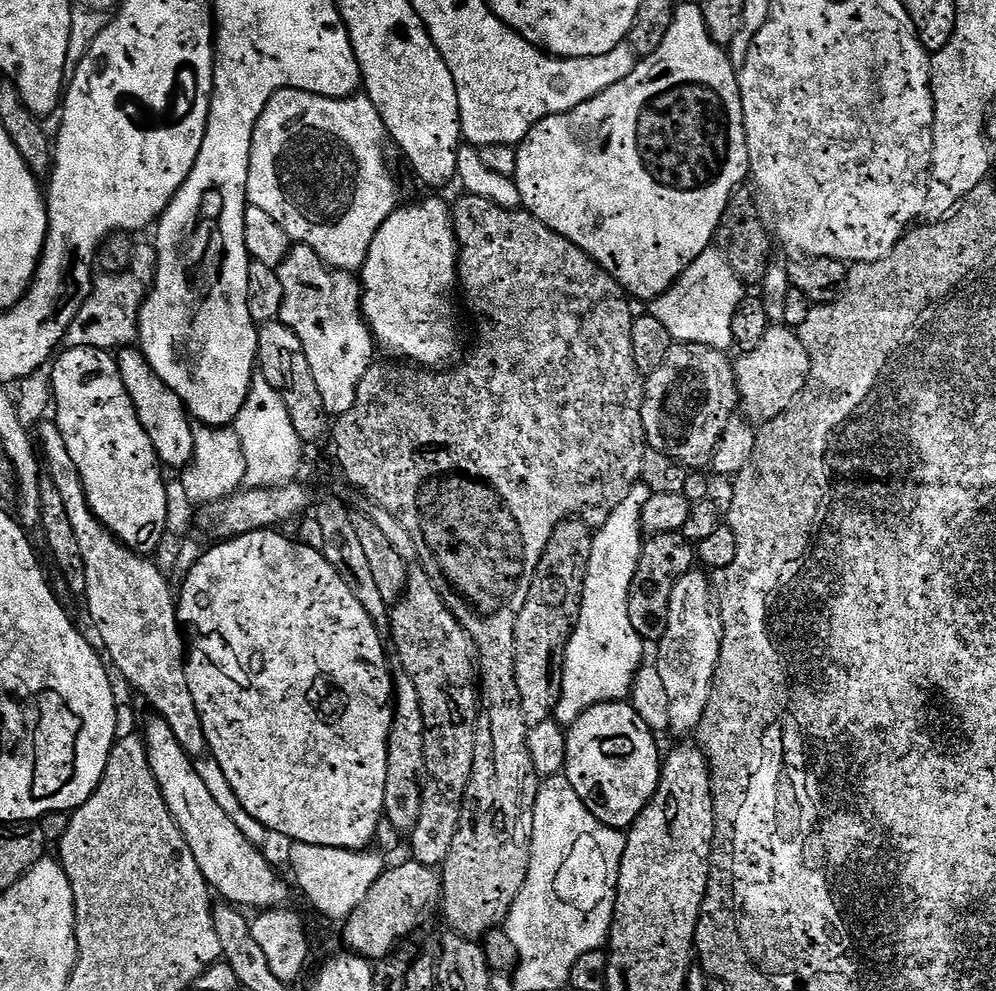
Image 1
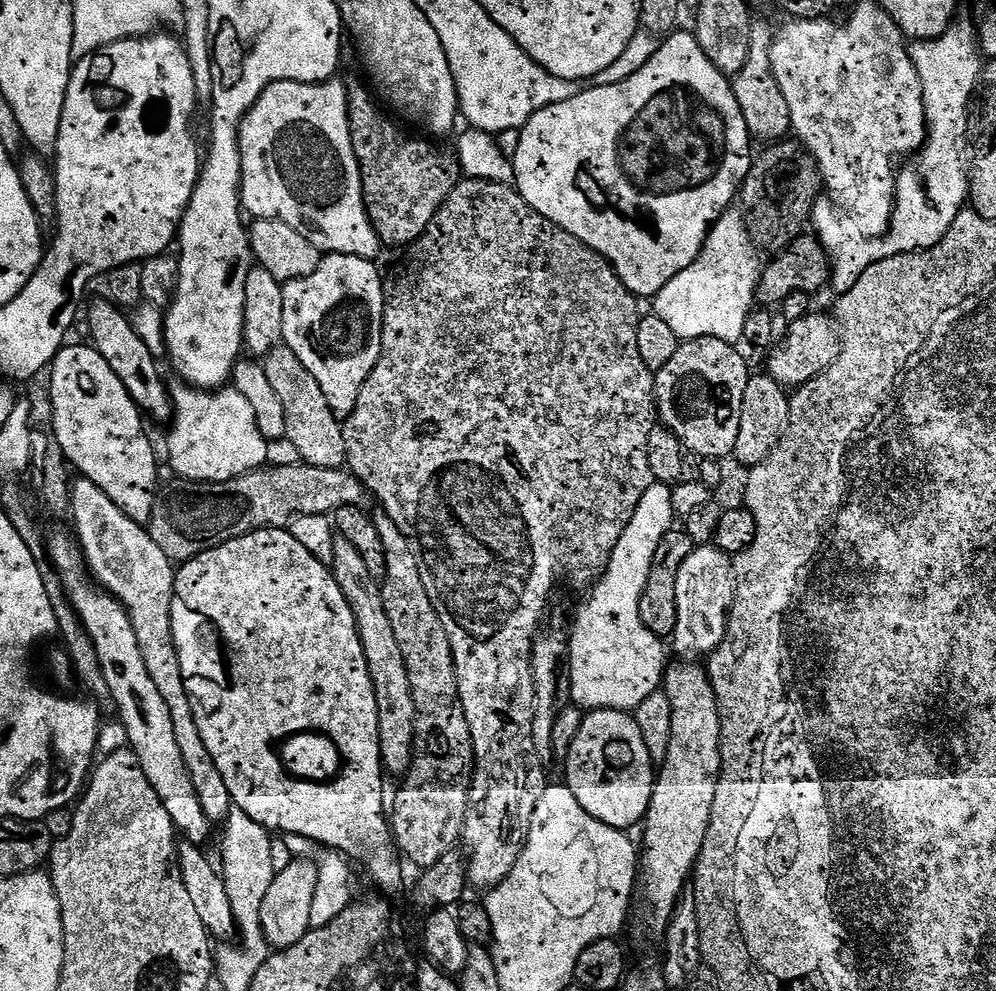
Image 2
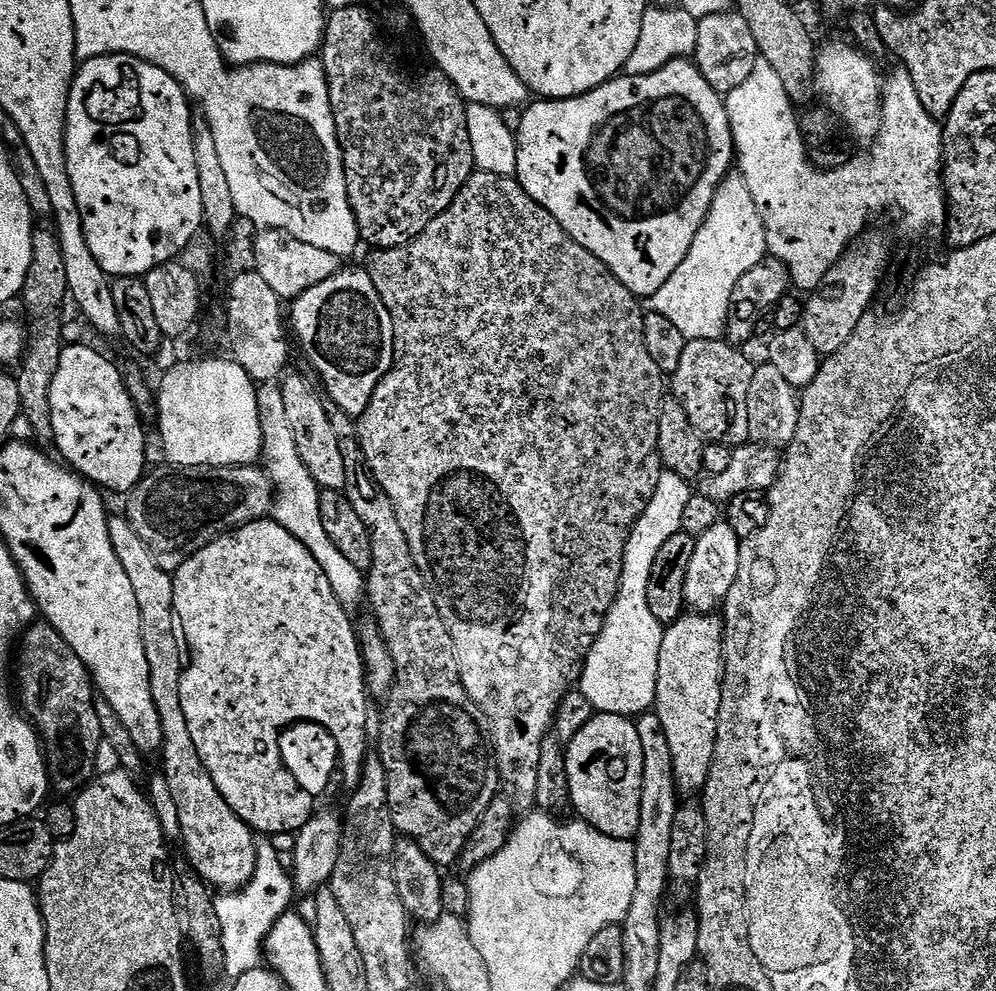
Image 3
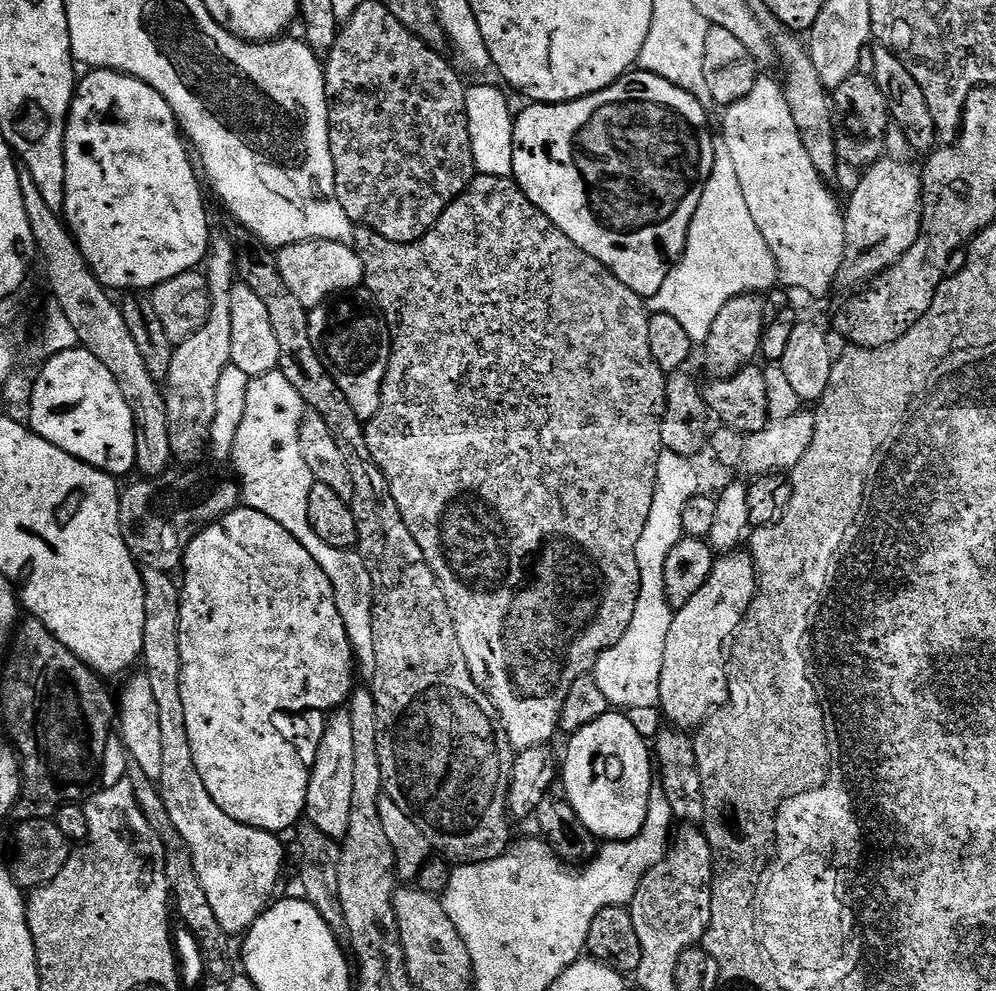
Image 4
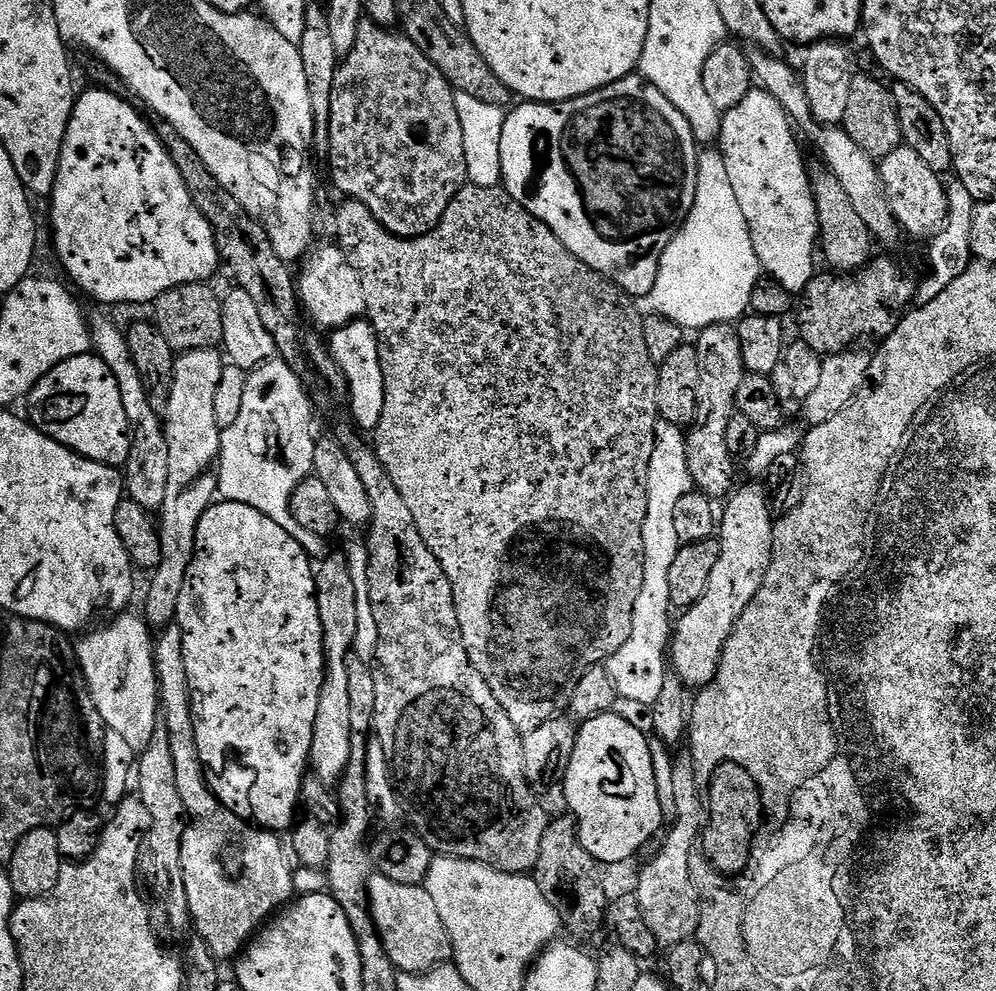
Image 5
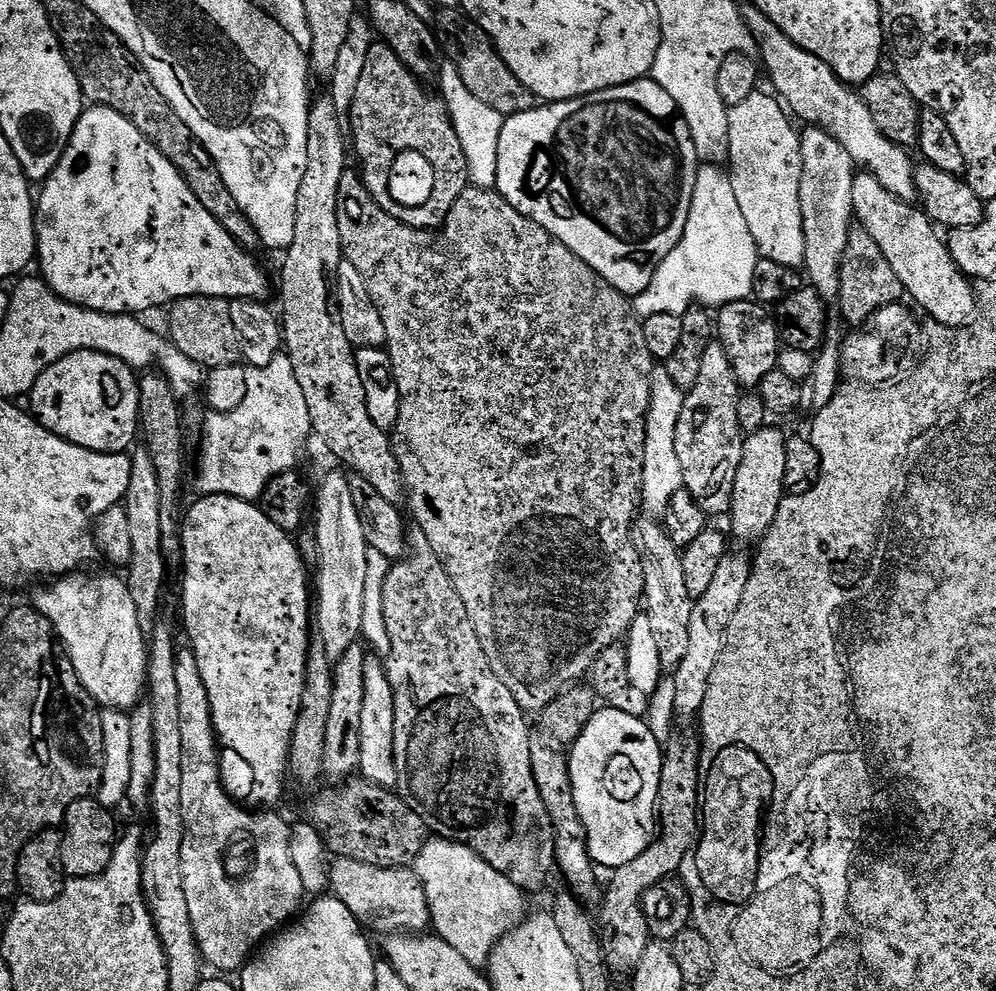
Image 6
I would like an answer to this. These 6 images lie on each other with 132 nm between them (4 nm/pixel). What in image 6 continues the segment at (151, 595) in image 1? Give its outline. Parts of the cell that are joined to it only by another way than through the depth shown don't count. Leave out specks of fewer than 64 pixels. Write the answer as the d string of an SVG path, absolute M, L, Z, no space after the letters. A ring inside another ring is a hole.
M184 646L177 651L174 675L178 682L178 719L182 725L182 885L203 963L208 968L217 968L220 971L217 973L236 974L273 933L283 929L301 911L306 893L294 867L289 821L284 821L276 810L249 810L237 804L220 781L220 758L216 731L212 728L210 698L206 686L202 686L198 657L191 647Z

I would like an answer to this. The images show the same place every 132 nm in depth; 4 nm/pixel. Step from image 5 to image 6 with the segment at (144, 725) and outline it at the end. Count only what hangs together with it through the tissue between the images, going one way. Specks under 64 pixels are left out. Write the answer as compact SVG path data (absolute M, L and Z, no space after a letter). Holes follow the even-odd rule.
M77 570L51 581L52 588L44 588L36 596L34 607L54 626L56 636L64 645L74 666L74 674L86 686L97 705L108 710L131 710L141 703L148 678L148 642L146 633L138 622L138 610L130 595L127 579L116 576L87 576L87 571Z

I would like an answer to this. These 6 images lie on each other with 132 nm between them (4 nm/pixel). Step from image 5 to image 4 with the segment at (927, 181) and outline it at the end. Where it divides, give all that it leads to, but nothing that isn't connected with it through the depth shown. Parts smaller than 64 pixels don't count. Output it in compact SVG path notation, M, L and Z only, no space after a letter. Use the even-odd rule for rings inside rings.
M881 158L863 169L864 178L857 182L856 189L852 192L852 197L848 200L848 206L843 209L845 222L845 240L841 266L836 274L835 283L840 284L860 284L871 281L872 277L879 276L885 272L914 242L920 233L920 223L924 213L924 201L922 199L922 189L920 187L921 173L916 172L908 164L898 158Z

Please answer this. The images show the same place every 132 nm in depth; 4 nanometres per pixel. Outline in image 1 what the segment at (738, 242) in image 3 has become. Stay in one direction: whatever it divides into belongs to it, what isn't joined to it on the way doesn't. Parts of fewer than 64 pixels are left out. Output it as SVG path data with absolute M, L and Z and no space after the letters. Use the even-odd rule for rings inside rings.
M713 246L707 248L688 267L672 287L651 301L650 315L658 318L666 330L670 330L673 341L701 344L727 353L733 347L734 310L738 310L738 306L745 300L744 291L746 285L738 278L727 251Z

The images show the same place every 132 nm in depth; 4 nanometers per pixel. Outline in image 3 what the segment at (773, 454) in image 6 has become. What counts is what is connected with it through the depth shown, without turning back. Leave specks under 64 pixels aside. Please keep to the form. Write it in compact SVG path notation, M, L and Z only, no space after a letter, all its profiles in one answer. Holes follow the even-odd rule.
M685 614L674 624L665 627L662 650L658 654L658 682L654 711L666 730L670 741L670 755L674 758L676 787L681 793L703 793L708 782L710 766L714 762L714 746L720 725L722 677L724 674L724 621L716 614Z

